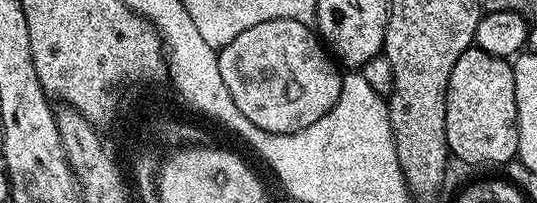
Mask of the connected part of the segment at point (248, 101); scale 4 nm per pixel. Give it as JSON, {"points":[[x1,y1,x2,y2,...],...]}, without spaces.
{"points":[[289,18,266,20,266,24,254,24,254,28,246,28,242,36,234,36,230,44,220,47,218,68,222,68,222,80,226,80,226,88,230,88,234,104,238,104,238,112,242,112,250,124,271,134,293,134,302,128,310,128,314,120,322,120,322,116,334,108,340,95,341,67,330,57,309,23]]}

